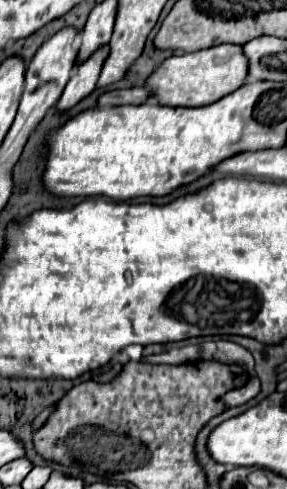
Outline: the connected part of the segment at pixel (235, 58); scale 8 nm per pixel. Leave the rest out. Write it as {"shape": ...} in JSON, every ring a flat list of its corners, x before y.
{"shape":[[220,44,212,46,206,50,198,50,192,54,182,54,182,56,170,56,166,58,148,78,146,78,146,88,152,92,152,98,160,106,206,106,210,102,220,100,222,96,234,92,236,88,242,86,246,76,246,58,242,56,242,46,230,46,230,44]]}

